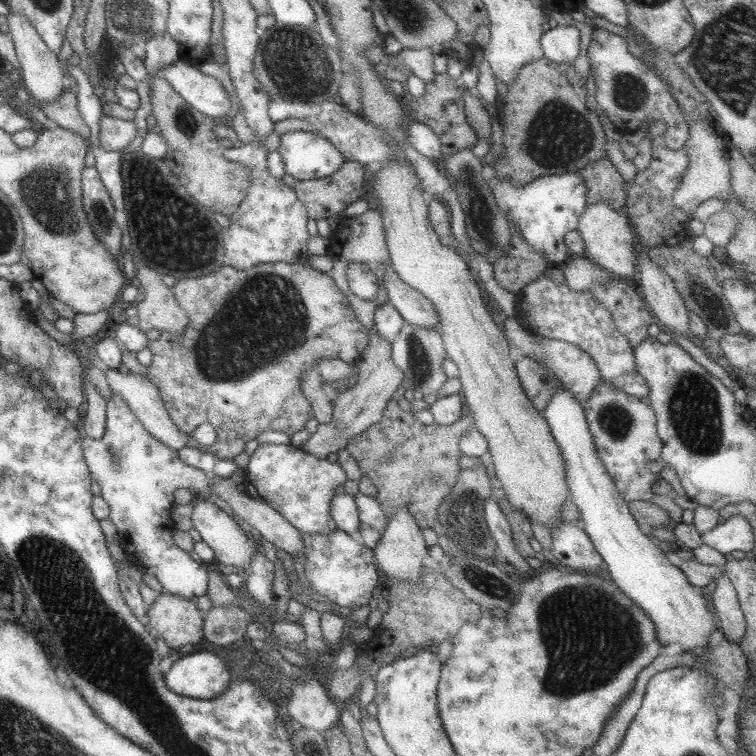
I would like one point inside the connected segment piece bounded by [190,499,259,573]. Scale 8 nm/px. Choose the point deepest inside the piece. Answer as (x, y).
(218, 530)

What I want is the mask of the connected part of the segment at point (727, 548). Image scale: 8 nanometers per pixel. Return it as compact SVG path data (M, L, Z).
M735 512L731 516L731 518L725 518L726 521L723 524L719 524L714 527L713 530L707 530L707 532L703 532L700 534L700 538L702 539L702 544L710 546L717 550L720 554L733 554L736 555L738 551L743 553L749 552L754 547L754 535L749 525L749 522L738 516Z

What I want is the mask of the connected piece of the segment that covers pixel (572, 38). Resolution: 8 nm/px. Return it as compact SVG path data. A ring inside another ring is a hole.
M557 25L541 36L540 48L544 59L561 64L571 64L583 51L581 34L574 26Z

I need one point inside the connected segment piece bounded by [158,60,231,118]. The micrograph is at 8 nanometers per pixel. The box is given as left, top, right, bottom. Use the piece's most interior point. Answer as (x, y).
(203, 93)

